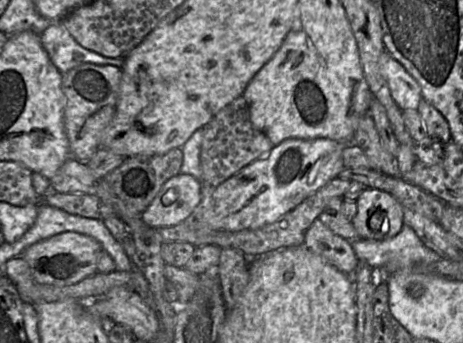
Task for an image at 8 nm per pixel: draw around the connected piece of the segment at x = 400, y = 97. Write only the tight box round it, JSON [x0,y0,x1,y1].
[379,47,423,110]

